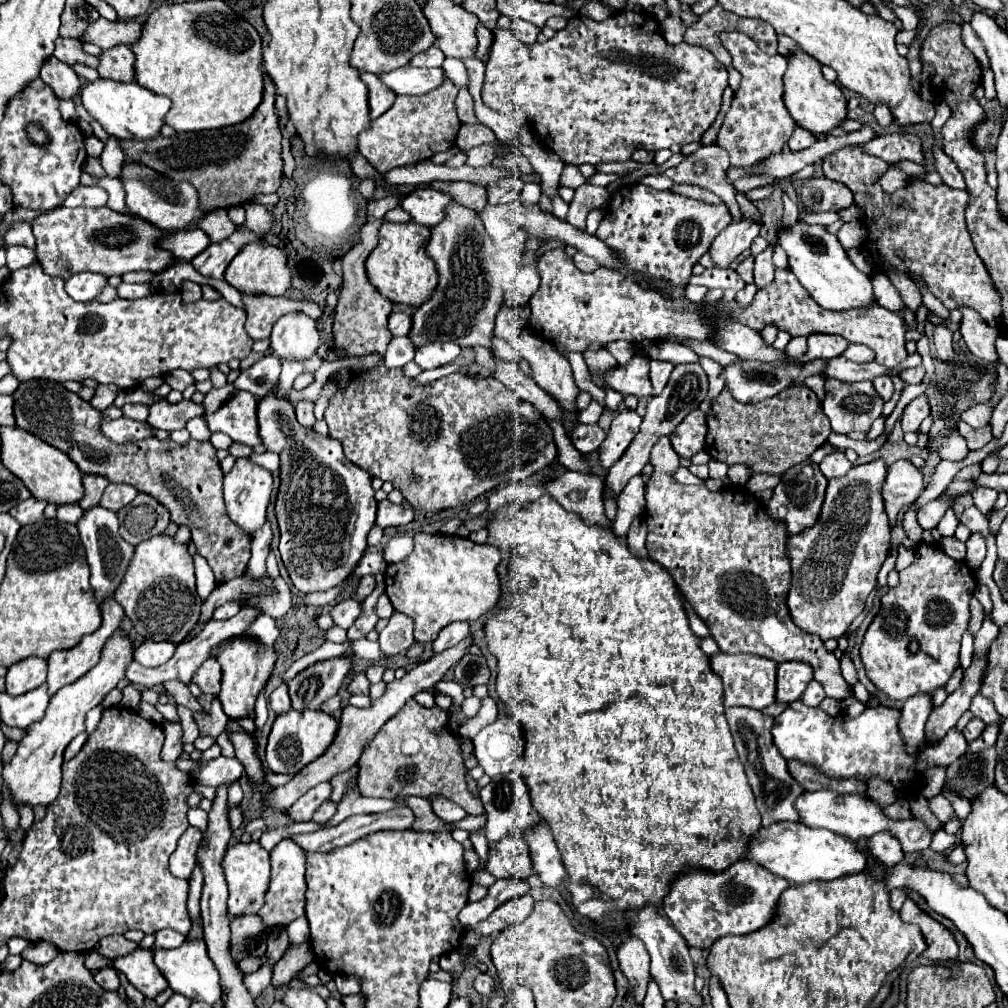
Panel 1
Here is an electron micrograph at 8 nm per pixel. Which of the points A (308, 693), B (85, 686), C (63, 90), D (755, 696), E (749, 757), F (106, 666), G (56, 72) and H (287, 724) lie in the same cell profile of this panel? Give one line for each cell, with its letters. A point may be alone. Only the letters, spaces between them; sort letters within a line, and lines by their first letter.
A
B F
C G
D
E
H

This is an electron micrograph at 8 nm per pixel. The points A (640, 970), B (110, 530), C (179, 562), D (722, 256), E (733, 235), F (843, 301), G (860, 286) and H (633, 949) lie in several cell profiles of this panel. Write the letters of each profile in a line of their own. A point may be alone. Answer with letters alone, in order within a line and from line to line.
A H
B
C
D E
F G

